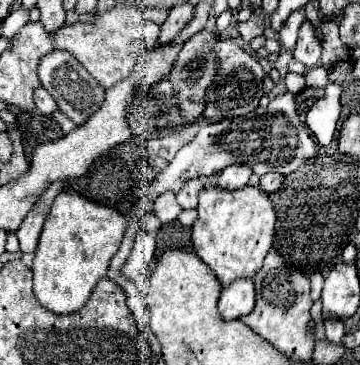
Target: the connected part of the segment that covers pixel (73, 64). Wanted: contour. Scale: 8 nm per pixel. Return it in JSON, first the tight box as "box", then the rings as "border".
{"box":[38,50,104,124],"border":[[[52,50],[48,52],[38,66],[38,78],[42,82],[42,88],[50,92],[50,96],[56,100],[58,110],[66,114],[74,124],[84,124],[102,104],[104,88],[98,86],[98,82],[80,66],[80,62],[66,50]]]}

